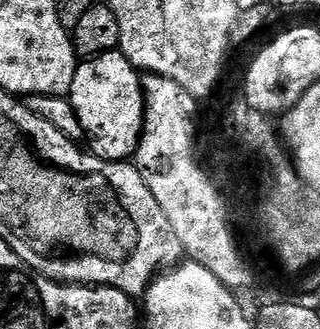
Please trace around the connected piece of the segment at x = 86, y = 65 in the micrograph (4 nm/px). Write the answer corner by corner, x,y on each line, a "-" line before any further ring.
121,50
79,62
68,98
82,122
85,142
90,142
88,147
93,154
115,161
126,161
135,155
145,125
145,97
138,68
131,65

